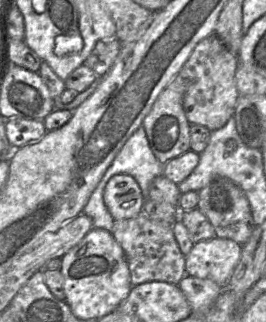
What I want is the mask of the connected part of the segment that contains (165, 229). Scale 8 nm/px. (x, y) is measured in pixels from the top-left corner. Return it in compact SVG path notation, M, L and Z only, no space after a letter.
M144 212L124 220L114 220L112 235L123 249L133 286L159 281L178 285L186 274L184 256L177 244L173 225L149 218Z

